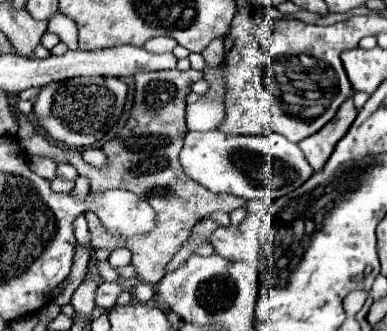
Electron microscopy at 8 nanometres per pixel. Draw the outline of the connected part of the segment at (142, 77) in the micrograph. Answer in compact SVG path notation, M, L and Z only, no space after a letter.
M188 69L188 71L140 71L134 75L136 81L136 93L134 93L134 105L130 111L130 117L126 125L118 131L114 139L102 145L102 151L108 157L106 167L94 167L82 161L82 157L66 157L66 149L60 145L52 145L52 141L36 131L26 139L18 139L20 149L26 155L46 155L54 157L56 163L68 161L76 167L76 171L90 181L92 191L104 191L104 189L126 189L136 193L140 199L148 201L154 211L158 213L158 227L156 231L144 235L144 237L132 237L134 241L127 241L124 237L117 238L117 242L108 243L110 237L106 235L102 225L92 225L92 213L88 213L86 221L92 235L92 247L96 249L110 249L113 251L120 247L126 247L132 251L131 264L138 269L138 279L156 285L160 277L164 277L166 263L174 257L174 253L188 241L192 235L192 229L198 221L204 217L224 211L232 213L238 207L244 207L246 201L242 197L232 197L224 193L212 193L208 189L202 189L202 185L196 185L184 171L178 161L178 153L182 149L182 141L186 135L186 121L184 121L184 109L186 109L186 95L190 93L192 83L202 79L202 71Z

